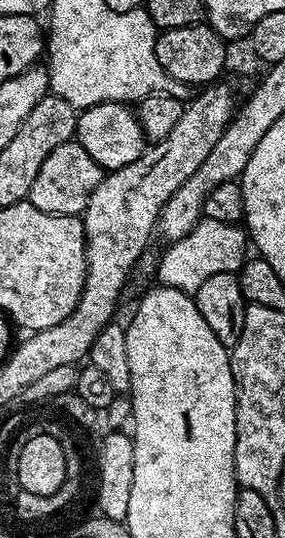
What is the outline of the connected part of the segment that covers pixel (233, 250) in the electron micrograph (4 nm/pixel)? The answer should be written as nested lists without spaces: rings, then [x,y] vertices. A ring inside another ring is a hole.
[[[202,218],[195,229],[187,233],[187,237],[168,244],[161,251],[157,275],[160,286],[195,293],[199,285],[203,285],[207,277],[215,277],[215,273],[240,272],[247,258],[245,243],[247,247],[247,231],[244,226]]]

